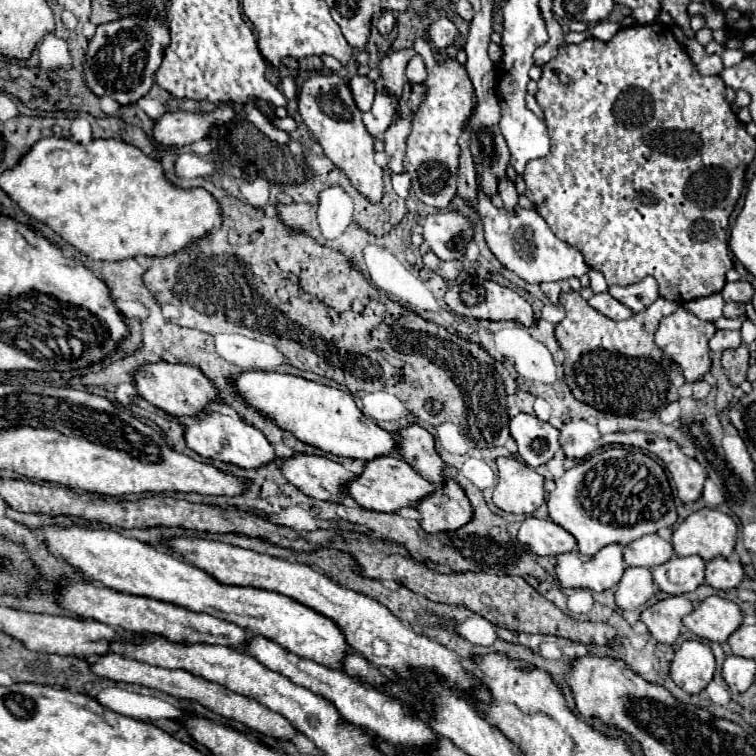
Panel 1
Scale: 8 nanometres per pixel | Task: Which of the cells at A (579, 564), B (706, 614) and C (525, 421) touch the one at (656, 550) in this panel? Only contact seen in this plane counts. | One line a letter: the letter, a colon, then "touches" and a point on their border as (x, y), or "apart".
A: touches (623, 558)
B: apart
C: apart

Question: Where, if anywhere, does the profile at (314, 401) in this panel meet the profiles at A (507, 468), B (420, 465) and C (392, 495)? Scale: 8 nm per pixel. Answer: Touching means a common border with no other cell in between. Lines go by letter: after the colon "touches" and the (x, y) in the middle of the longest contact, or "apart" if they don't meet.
A: apart
B: touches (398, 442)
C: touches (382, 456)

